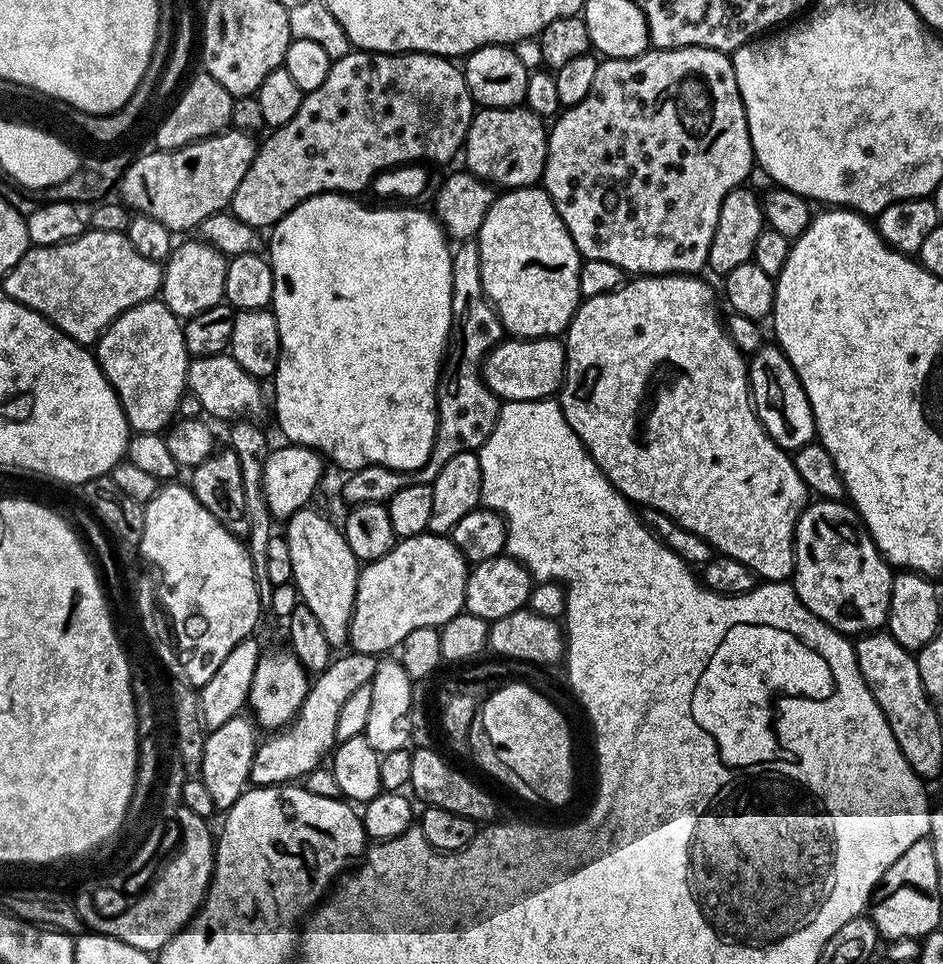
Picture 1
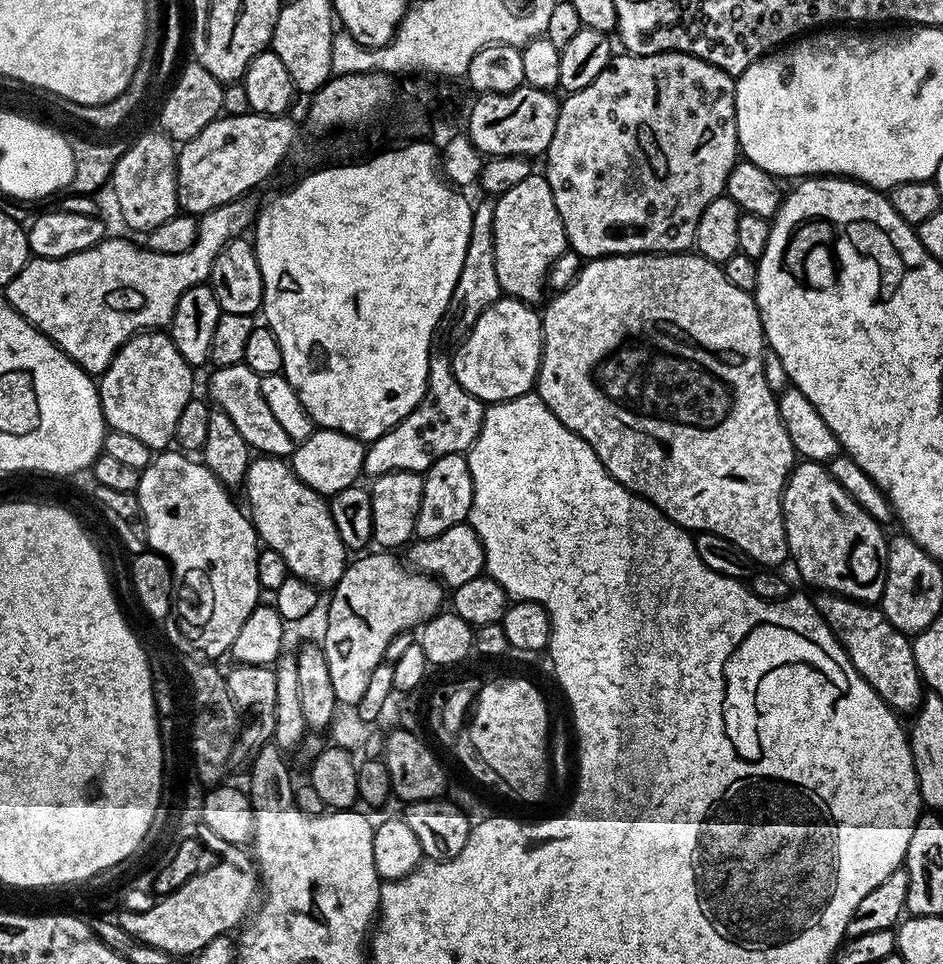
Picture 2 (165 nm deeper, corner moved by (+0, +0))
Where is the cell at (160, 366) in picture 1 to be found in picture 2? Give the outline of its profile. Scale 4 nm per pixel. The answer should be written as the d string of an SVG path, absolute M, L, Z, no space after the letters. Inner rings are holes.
M149 330L132 336L98 377L105 425L131 434L154 450L167 449L175 439L183 407L193 399L193 374L193 367L182 358L167 331Z

